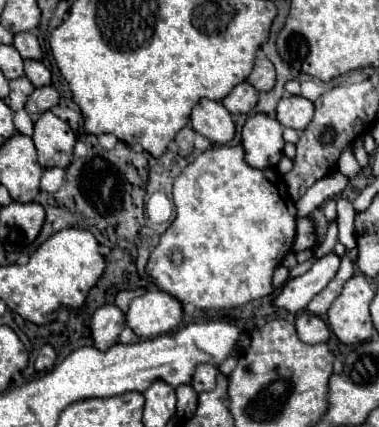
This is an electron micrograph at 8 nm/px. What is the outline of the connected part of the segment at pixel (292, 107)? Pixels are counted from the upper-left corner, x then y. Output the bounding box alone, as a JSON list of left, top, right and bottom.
[276,95,314,129]

